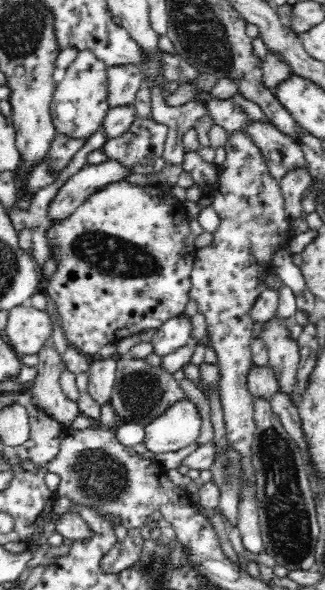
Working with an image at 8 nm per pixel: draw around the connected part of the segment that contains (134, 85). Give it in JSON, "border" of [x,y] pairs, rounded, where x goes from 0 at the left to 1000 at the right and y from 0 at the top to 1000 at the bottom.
{"border":[[[348,107],[329,112],[338,181],[403,175],[437,147],[428,107]]]}

